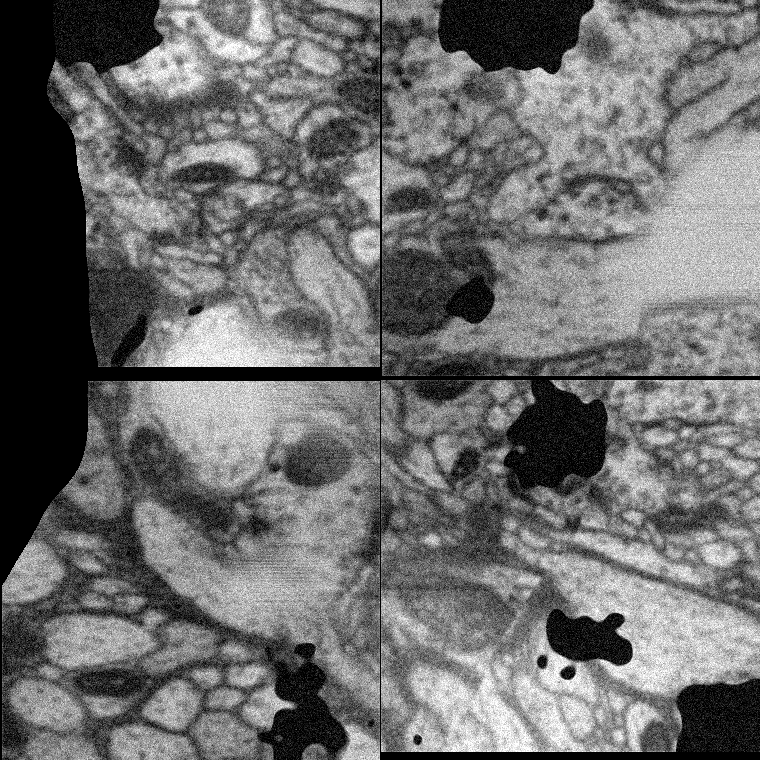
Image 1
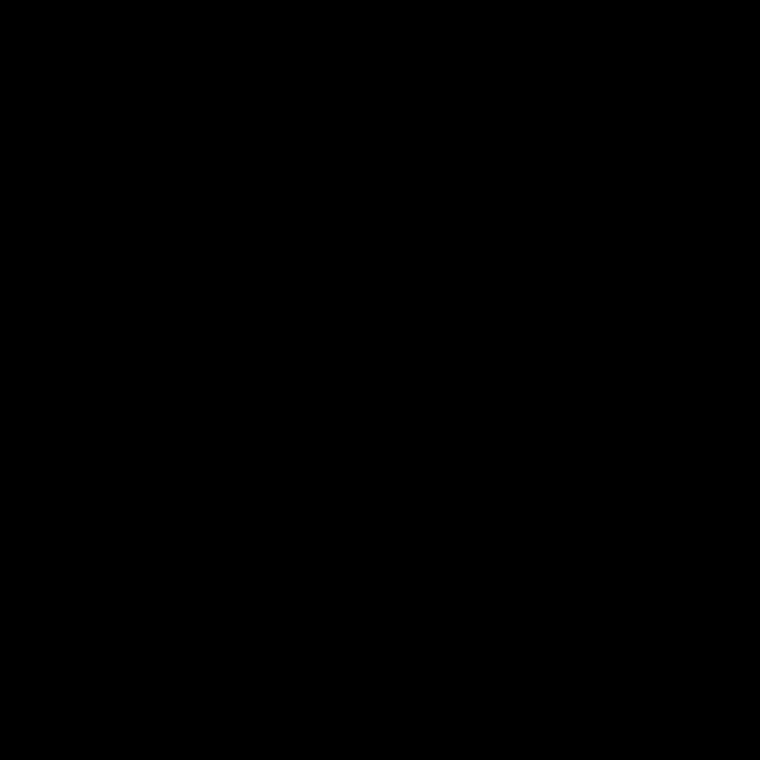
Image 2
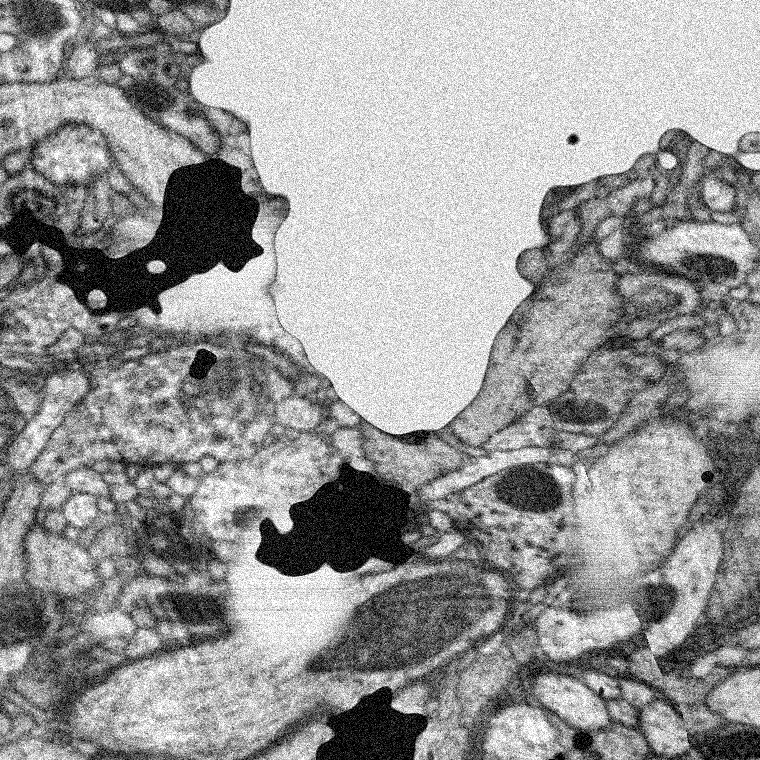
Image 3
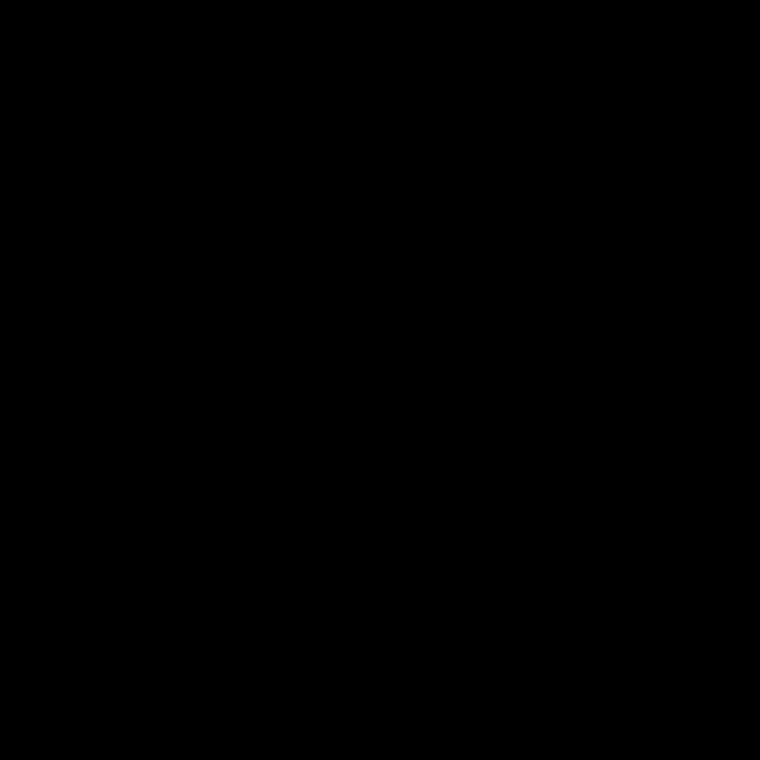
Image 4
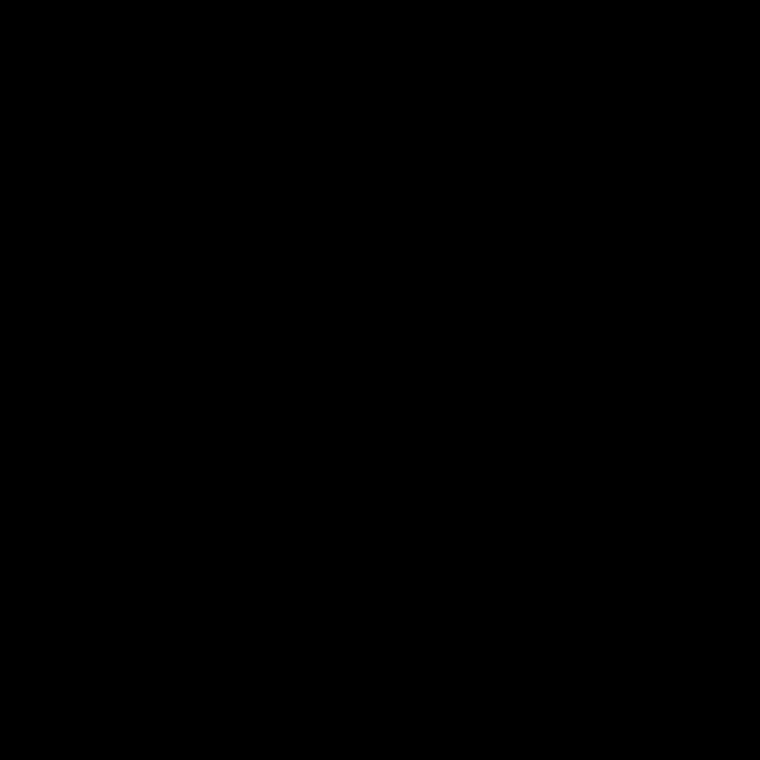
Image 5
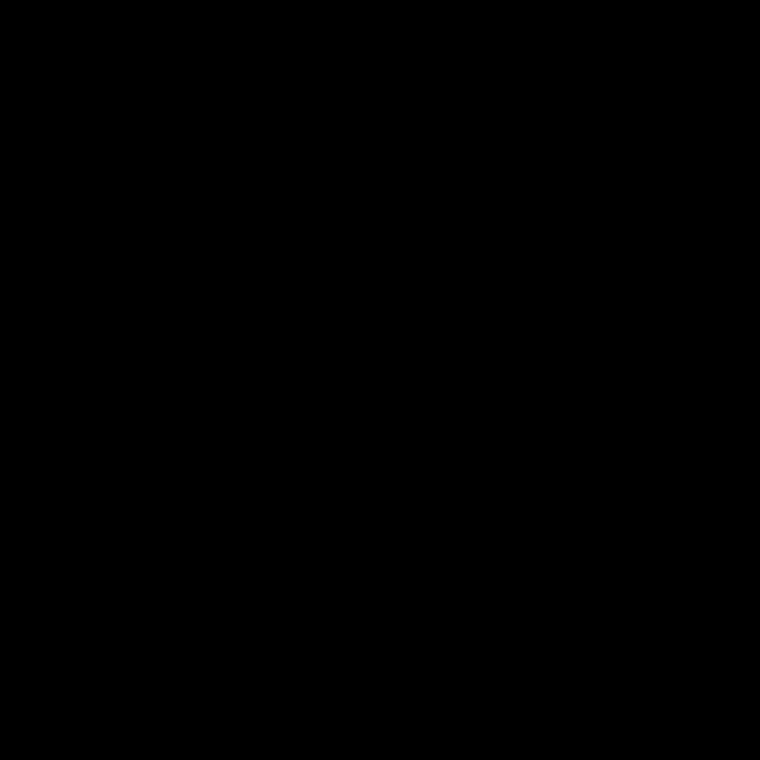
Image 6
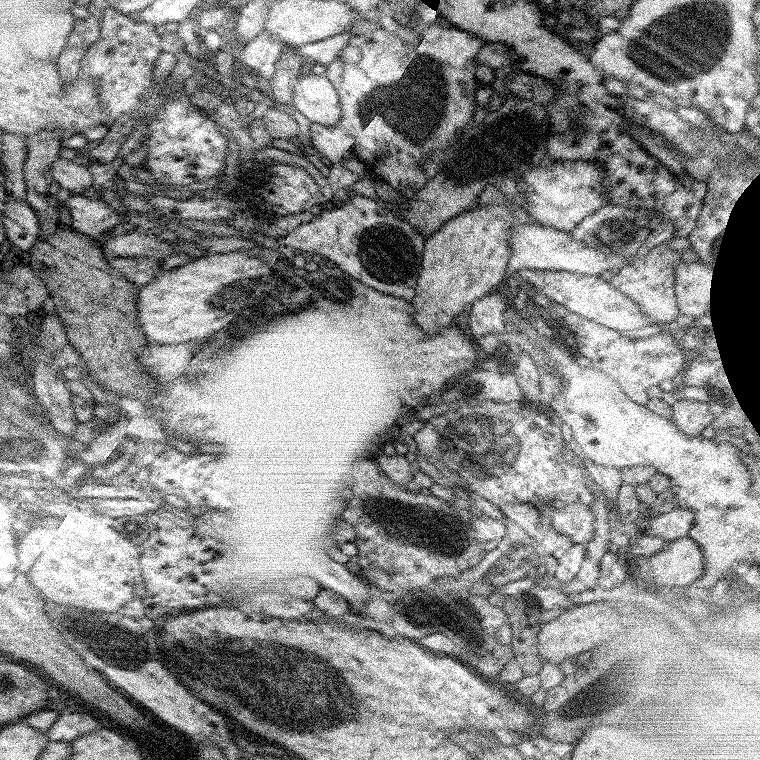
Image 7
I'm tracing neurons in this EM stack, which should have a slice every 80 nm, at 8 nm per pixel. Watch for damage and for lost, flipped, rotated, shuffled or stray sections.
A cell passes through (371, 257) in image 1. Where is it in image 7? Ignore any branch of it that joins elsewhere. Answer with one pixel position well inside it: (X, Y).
(170, 365)

